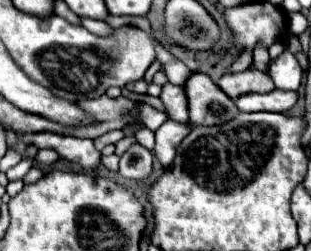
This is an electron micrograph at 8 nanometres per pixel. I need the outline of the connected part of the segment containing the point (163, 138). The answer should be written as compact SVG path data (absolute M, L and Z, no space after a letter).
M170 117L164 121L164 125L160 129L156 129L156 147L154 147L154 153L156 153L158 161L164 167L168 167L172 163L178 145L190 133L190 129L192 129L190 123L180 125L178 121L172 121Z

